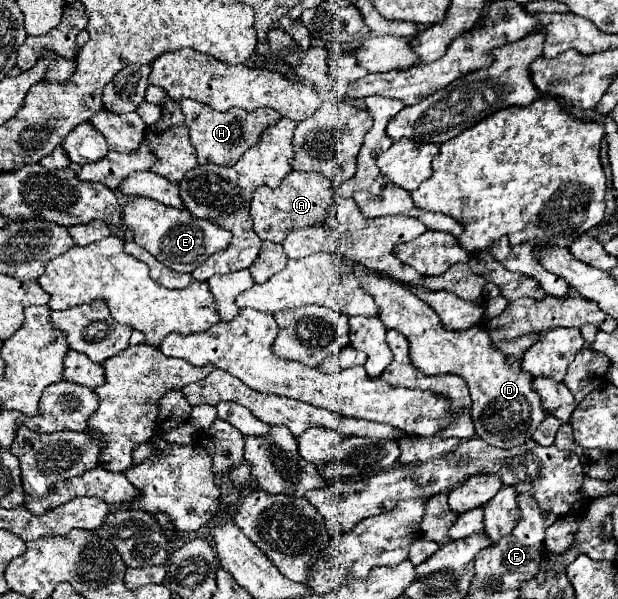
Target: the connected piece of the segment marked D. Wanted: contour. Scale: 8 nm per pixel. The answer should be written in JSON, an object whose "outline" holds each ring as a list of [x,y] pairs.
{"outline":[[[363,276],[363,288],[373,294],[381,310],[383,324],[391,330],[401,332],[409,340],[411,362],[417,370],[427,376],[457,374],[467,382],[473,400],[471,420],[479,438],[491,446],[513,448],[533,436],[535,428],[539,428],[539,424],[549,414],[541,406],[539,394],[531,388],[533,376],[521,370],[521,360],[507,362],[507,356],[491,346],[489,334],[483,326],[469,328],[465,332],[445,330],[431,306],[409,292],[409,288],[403,288],[403,284],[395,284],[387,278]]]}

